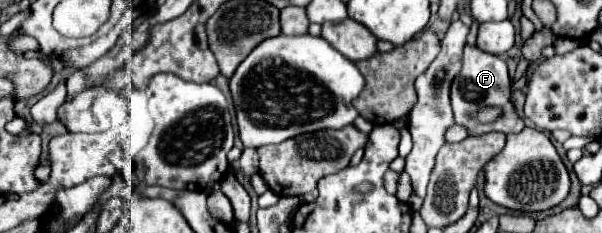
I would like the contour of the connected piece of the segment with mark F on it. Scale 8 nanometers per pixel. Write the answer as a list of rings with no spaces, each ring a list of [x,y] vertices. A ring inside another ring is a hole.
[[[464,46],[464,56],[462,56],[462,70],[456,74],[456,78],[452,80],[450,86],[450,100],[452,100],[452,110],[454,110],[454,122],[464,126],[468,130],[468,136],[480,136],[480,134],[488,134],[488,132],[522,132],[524,130],[524,122],[522,118],[516,114],[514,104],[510,102],[510,78],[508,78],[508,66],[500,56],[488,54],[478,50],[476,46]],[[486,106],[498,106],[504,110],[504,116],[500,116],[496,122],[492,124],[478,124],[474,120],[468,118],[468,112],[476,112],[480,108]]]

